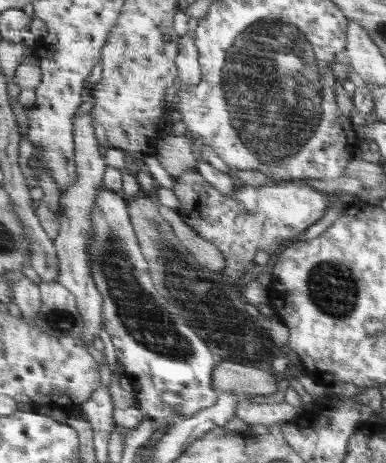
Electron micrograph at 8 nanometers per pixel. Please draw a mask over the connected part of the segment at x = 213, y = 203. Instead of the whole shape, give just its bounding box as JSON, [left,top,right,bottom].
[173,171,330,284]

